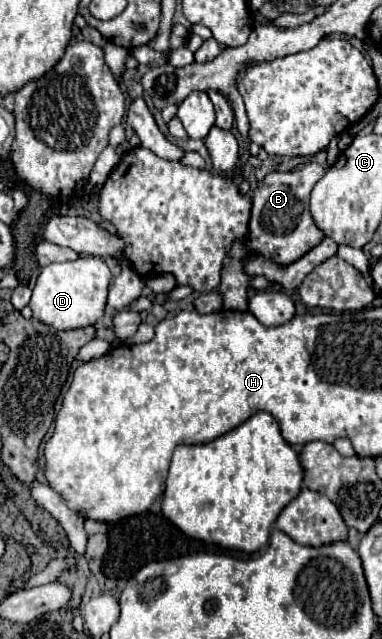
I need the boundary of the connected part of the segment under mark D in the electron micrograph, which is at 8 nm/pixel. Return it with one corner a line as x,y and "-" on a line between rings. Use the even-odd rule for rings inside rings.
79,256
73,262
49,264
43,268
33,288
33,296
29,302
33,310
33,318
57,330
93,326
103,316
107,304
109,280
111,280
111,272
99,256

